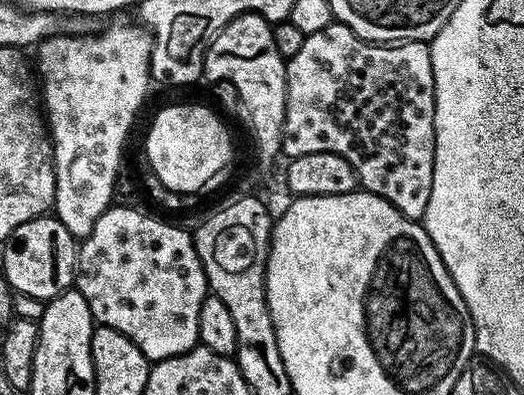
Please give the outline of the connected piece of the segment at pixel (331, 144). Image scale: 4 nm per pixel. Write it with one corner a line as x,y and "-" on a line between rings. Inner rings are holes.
332,22
325,30
317,30
304,35
301,50
287,66
287,105
285,106
285,122
283,123
284,157
301,154
341,154
355,171
362,191
372,192
385,198
405,218
416,222
422,221
425,206
429,206
429,194
433,190
433,166
435,165
435,79
433,78
433,62
431,61
431,45
422,40
405,40
402,42
372,42
362,40
347,24

